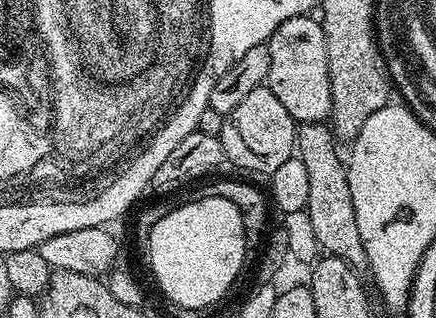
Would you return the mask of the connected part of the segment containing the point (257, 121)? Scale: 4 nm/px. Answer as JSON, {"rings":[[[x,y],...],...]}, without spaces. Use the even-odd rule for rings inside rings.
{"rings":[[[262,85],[251,89],[251,93],[247,93],[246,99],[239,101],[239,105],[235,105],[235,109],[231,109],[231,113],[225,116],[223,121],[220,137],[226,160],[230,164],[234,163],[235,166],[242,167],[245,171],[258,171],[262,177],[268,177],[275,169],[279,169],[279,165],[283,165],[283,161],[294,158],[297,128],[298,124],[294,123],[291,113],[287,113],[287,109],[283,109],[279,97],[275,97],[275,93],[271,93],[269,86]]]}

